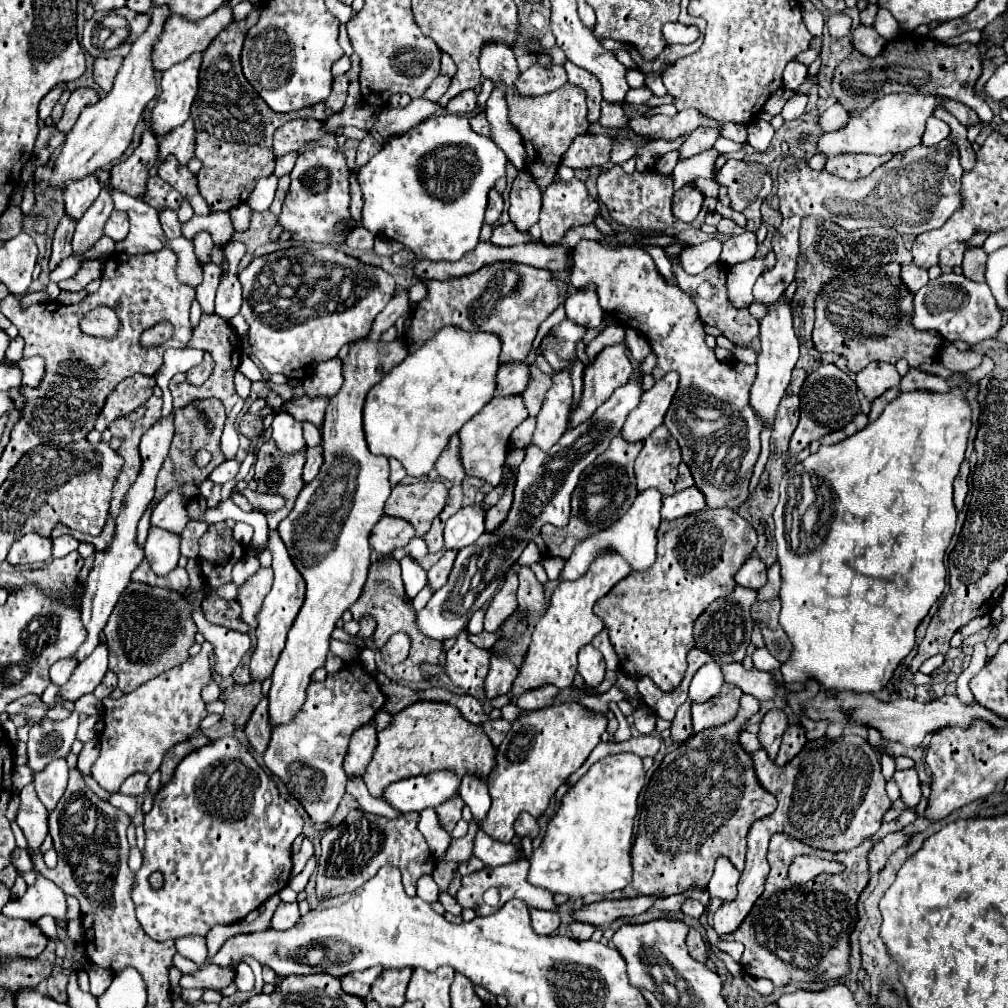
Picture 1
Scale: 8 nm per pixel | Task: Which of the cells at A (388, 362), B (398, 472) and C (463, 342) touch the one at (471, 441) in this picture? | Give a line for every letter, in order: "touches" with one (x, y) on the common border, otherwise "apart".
A: apart
B: apart
C: touches (475, 415)

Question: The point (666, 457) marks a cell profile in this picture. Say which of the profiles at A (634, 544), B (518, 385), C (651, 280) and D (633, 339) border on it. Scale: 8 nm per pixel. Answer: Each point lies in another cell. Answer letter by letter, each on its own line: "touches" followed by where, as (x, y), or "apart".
A: touches (652, 488)
B: apart
C: touches (675, 440)
D: apart

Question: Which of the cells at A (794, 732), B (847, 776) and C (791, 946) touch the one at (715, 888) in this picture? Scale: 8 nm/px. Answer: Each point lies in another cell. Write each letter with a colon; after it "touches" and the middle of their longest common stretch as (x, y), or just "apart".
A: apart
B: touches (736, 890)
C: apart

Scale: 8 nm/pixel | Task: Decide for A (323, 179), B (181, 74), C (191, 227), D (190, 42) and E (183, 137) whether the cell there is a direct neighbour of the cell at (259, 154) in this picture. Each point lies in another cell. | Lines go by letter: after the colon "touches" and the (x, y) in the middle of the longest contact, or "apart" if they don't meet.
A: apart
B: touches (197, 87)
C: touches (221, 210)
D: touches (216, 36)
E: touches (194, 135)

